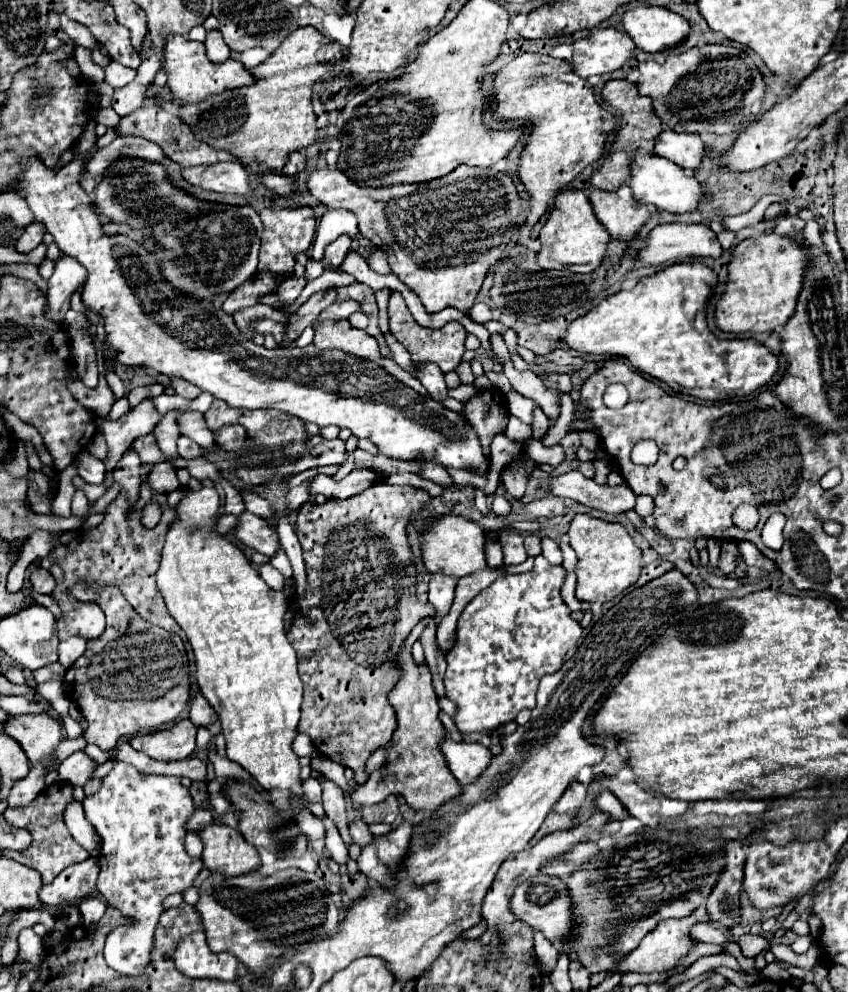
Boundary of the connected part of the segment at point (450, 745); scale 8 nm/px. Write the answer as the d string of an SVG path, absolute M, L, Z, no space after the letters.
M452 739L442 741L442 753L448 761L448 767L452 775L460 781L460 785L474 783L482 771L490 765L490 759L494 757L490 749L478 743L454 743Z

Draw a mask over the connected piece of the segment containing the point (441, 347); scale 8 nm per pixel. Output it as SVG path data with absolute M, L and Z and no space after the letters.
M394 291L390 295L390 301L388 301L388 321L390 321L390 333L396 337L396 341L400 345L406 347L406 351L412 355L412 361L422 365L422 363L436 363L442 373L450 373L450 371L456 371L456 367L462 363L462 355L466 351L464 347L464 339L466 339L466 329L452 321L452 323L446 323L442 329L428 329L428 327L422 327L414 321L414 317L410 315L402 295L398 291Z

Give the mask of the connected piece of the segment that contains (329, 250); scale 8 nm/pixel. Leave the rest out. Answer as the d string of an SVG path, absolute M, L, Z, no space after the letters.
M340 235L334 243L330 243L326 247L326 251L324 251L324 263L332 265L334 269L338 269L350 249L352 249L352 239L348 235Z

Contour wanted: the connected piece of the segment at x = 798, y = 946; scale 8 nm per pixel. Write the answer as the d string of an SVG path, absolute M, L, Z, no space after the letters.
M811 933L805 936L799 936L791 945L791 948L796 954L803 954L807 952L814 941L815 938L811 935Z

